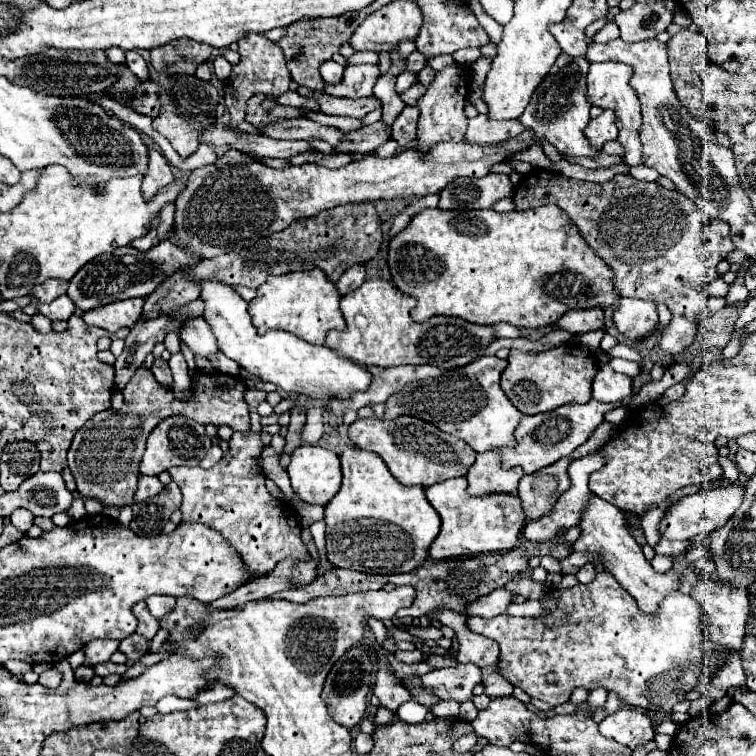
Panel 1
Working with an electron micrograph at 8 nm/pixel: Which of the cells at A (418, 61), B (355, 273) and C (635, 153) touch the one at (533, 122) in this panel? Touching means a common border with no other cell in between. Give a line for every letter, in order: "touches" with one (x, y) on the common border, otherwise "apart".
A: apart
B: apart
C: touches (586, 86)

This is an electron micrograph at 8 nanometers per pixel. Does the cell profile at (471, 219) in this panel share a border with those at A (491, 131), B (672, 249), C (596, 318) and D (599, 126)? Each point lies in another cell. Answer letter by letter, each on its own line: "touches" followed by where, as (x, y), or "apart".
A: apart
B: touches (582, 236)
C: touches (578, 308)
D: apart

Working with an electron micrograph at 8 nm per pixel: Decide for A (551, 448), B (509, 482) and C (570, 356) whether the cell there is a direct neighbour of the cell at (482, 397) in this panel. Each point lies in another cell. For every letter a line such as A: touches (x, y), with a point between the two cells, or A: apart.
A: touches (513, 435)
B: touches (487, 450)
C: touches (505, 393)

